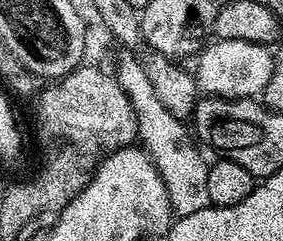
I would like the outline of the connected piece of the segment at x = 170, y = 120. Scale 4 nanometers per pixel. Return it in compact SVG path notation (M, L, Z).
M122 51L122 54L119 55L116 76L118 82L122 85L122 90L130 97L130 106L134 108L136 134L138 133L139 139L142 140L139 141L141 148L150 154L150 158L153 159L154 165L158 168L160 175L164 179L166 190L170 196L171 210L179 218L189 219L193 213L200 213L211 208L210 200L208 199L208 171L210 170L210 166L207 158L202 158L201 151L197 149L199 146L196 144L187 122L183 118L172 115L172 111L168 111L168 107L164 107L164 103L160 103L160 99L148 79L148 75L144 75L144 67L141 60L137 56L133 57L130 53L133 52Z

